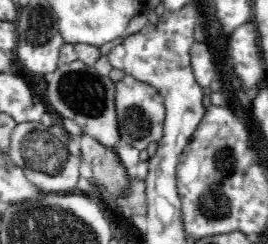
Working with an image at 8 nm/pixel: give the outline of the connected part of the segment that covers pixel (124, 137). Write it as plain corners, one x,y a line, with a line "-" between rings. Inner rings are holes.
126,74
115,86
114,105
118,118
119,143
131,146
139,152
145,150
150,141
155,142
162,135
162,122
165,119
164,100
156,88
130,74

